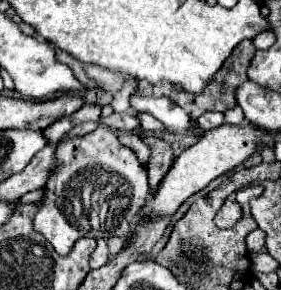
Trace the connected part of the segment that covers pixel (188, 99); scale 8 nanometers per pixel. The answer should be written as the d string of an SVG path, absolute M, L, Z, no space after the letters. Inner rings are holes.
M240 42L232 52L230 62L222 64L222 70L218 70L218 74L210 78L202 94L186 94L186 90L178 90L178 86L172 86L170 100L182 106L192 120L196 120L200 114L208 110L226 112L234 108L236 106L234 88L246 80L246 68L250 66L254 52L256 48L252 42Z

